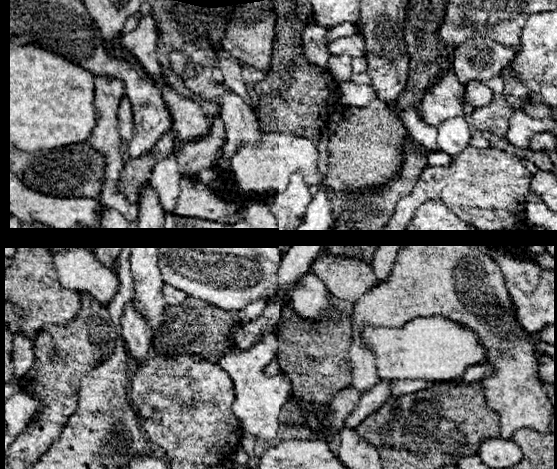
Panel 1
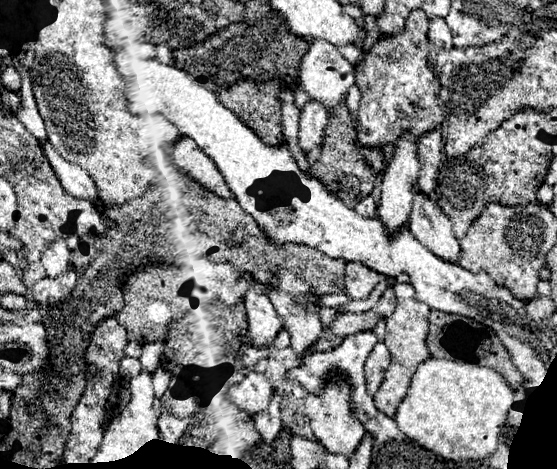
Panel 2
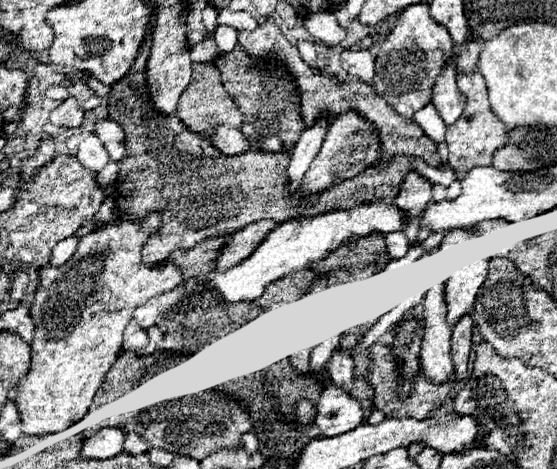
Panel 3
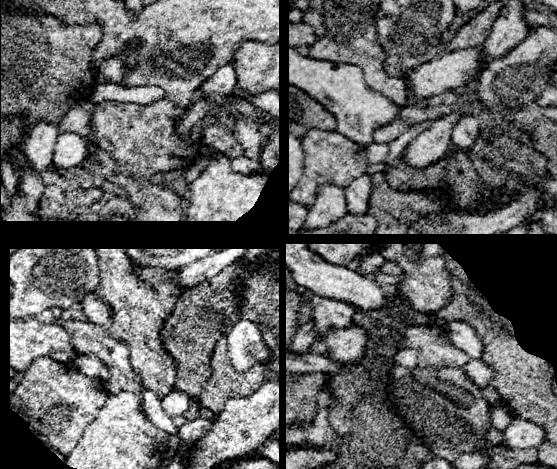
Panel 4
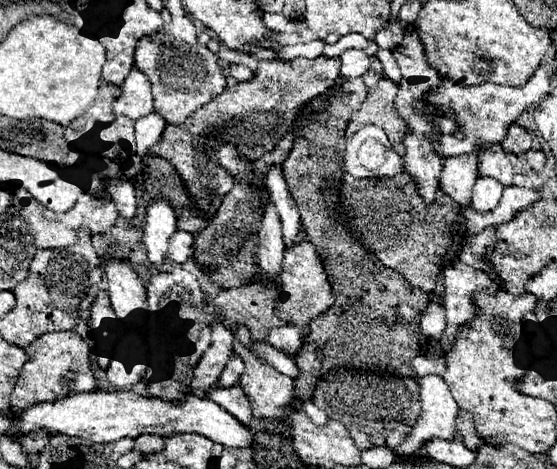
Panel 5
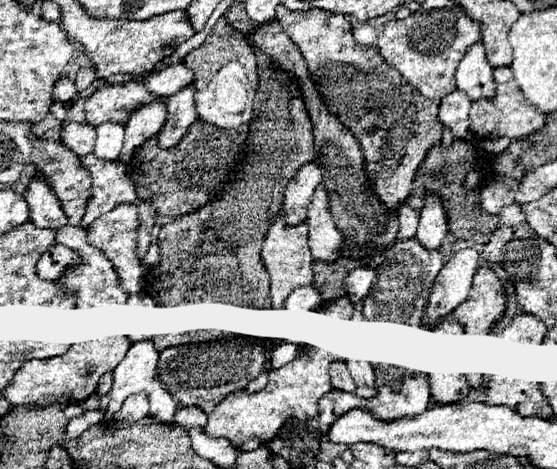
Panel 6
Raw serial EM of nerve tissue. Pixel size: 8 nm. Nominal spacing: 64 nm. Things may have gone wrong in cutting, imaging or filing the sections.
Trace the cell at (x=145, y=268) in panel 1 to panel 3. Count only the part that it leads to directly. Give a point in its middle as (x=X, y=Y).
(x=434, y=355)

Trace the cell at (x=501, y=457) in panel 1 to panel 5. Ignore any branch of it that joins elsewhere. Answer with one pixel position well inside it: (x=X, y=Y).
(x=452, y=452)

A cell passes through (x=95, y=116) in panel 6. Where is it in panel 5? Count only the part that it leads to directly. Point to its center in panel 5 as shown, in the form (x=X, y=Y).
(x=491, y=164)

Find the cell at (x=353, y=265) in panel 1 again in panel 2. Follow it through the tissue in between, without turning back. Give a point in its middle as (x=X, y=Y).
(x=197, y=165)

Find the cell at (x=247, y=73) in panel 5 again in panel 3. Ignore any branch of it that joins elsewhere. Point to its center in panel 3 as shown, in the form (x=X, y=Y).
(x=357, y=63)

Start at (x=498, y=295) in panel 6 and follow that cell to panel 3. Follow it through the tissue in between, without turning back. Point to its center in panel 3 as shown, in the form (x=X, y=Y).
(x=461, y=340)

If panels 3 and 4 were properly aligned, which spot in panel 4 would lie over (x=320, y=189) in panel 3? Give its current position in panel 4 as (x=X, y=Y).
(x=484, y=222)

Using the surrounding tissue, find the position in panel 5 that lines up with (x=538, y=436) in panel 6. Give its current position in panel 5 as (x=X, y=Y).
(x=29, y=418)

